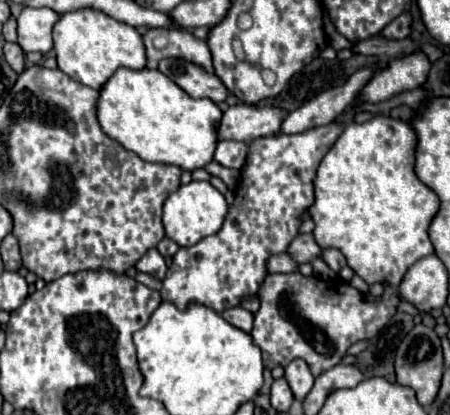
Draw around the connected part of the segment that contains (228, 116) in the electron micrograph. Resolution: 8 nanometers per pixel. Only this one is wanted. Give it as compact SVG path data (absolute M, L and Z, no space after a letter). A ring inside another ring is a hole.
M236 104L224 108L216 132L218 140L238 140L250 144L256 138L276 134L280 130L282 120L284 112L278 108Z

